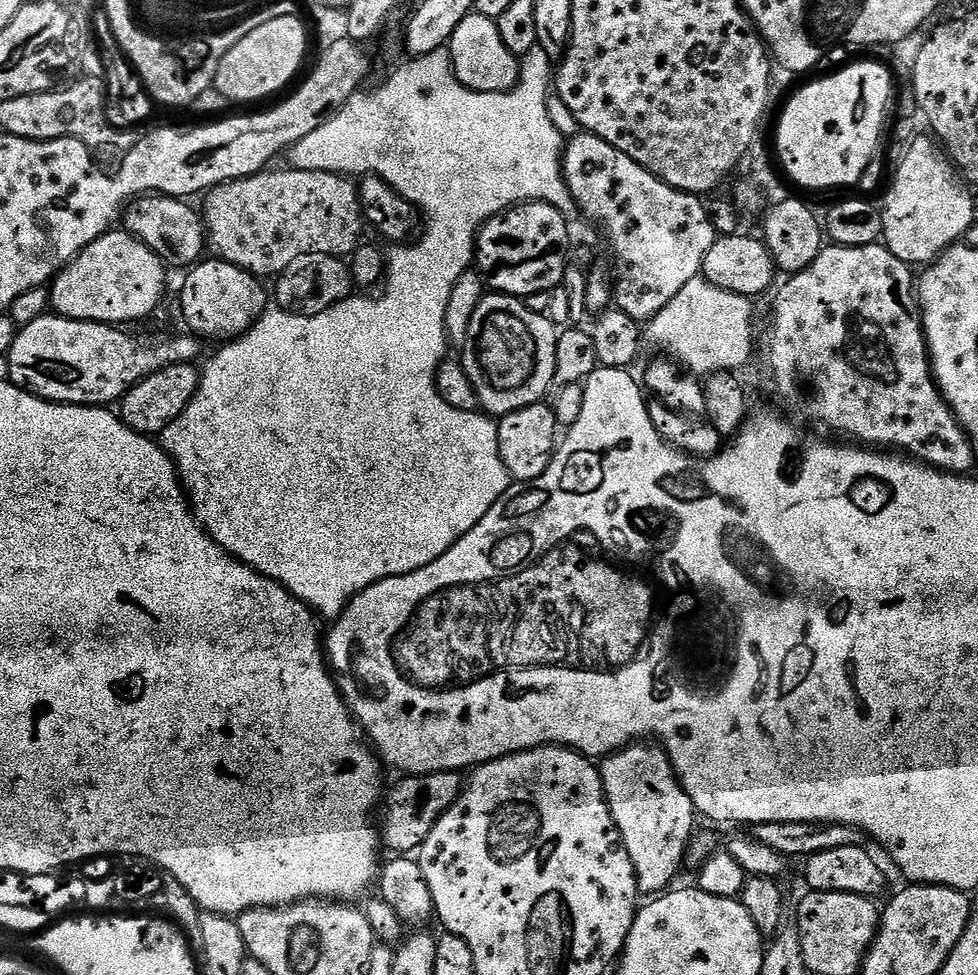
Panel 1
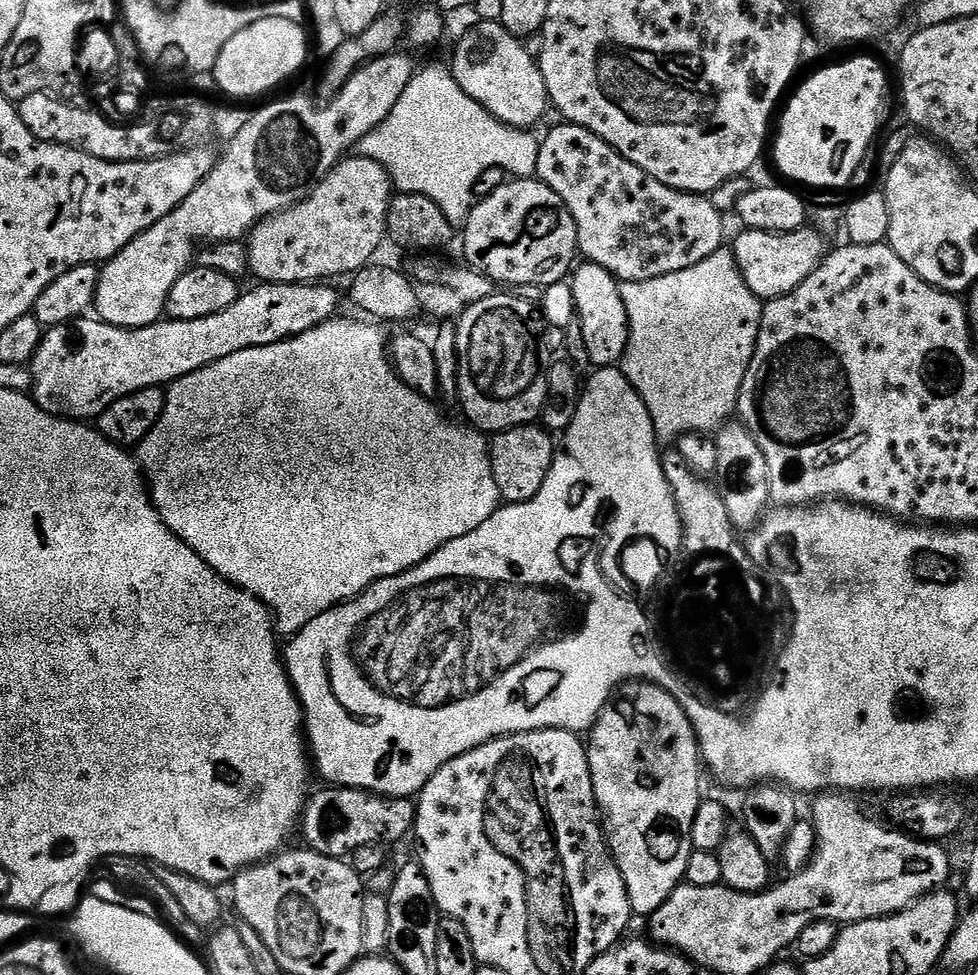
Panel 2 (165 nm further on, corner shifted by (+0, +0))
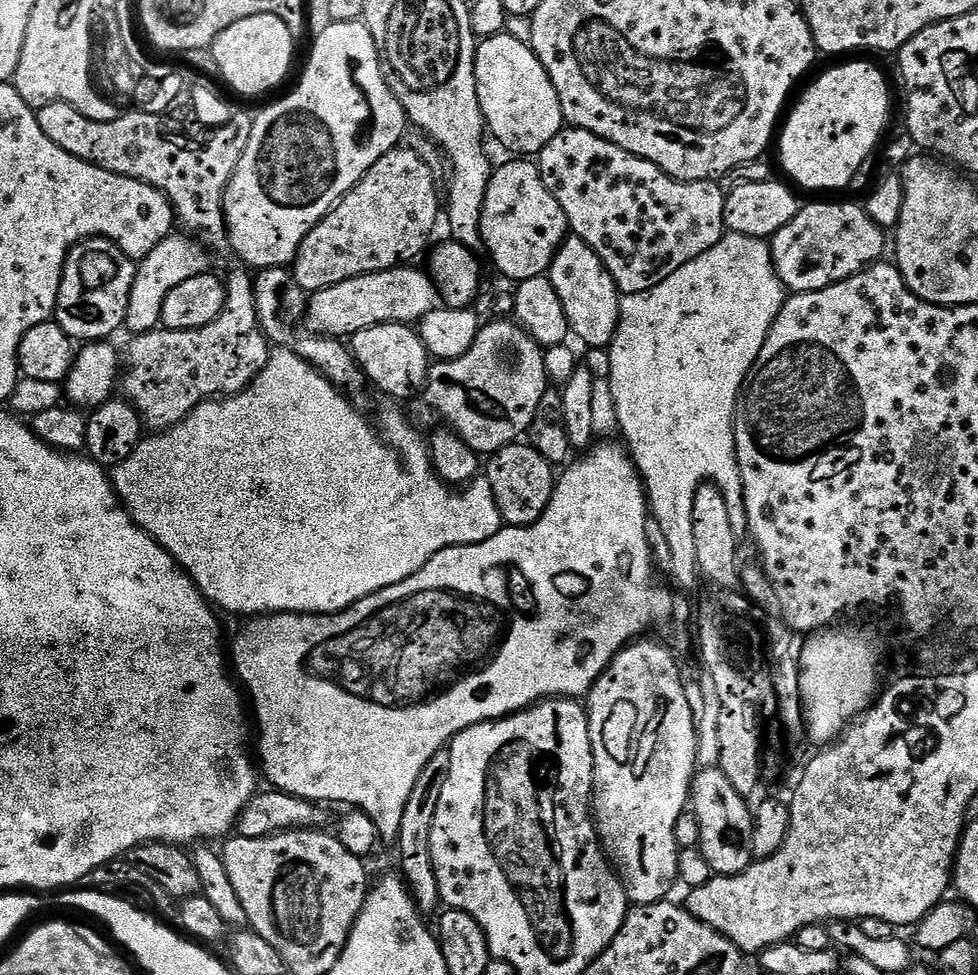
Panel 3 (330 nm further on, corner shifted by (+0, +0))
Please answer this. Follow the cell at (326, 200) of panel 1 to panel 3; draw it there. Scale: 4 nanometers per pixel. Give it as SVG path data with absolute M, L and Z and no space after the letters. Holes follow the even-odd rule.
M391 148L370 170L346 193L339 204L327 212L306 234L296 252L290 271L298 286L309 294L326 290L338 282L365 276L371 272L389 272L397 265L404 266L428 244L428 235L436 228L436 219L442 216L442 200L436 197L436 180L432 168L412 148Z

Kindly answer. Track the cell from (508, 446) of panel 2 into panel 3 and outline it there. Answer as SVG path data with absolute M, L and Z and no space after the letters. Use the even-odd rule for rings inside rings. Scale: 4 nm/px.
M527 442L507 444L491 453L486 460L486 475L498 502L501 521L513 528L526 528L542 518L558 479L553 464Z

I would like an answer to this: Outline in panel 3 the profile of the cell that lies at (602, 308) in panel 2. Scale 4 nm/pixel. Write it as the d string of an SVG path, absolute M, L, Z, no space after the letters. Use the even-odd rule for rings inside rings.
M569 234L554 254L546 275L562 302L571 335L588 344L589 349L607 349L618 330L622 293L598 254L582 238Z

